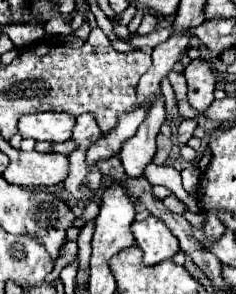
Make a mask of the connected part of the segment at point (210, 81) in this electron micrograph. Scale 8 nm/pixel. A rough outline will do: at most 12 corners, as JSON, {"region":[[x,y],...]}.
{"region":[[205,60],[185,68],[187,100],[205,112],[213,98],[215,74]]}

